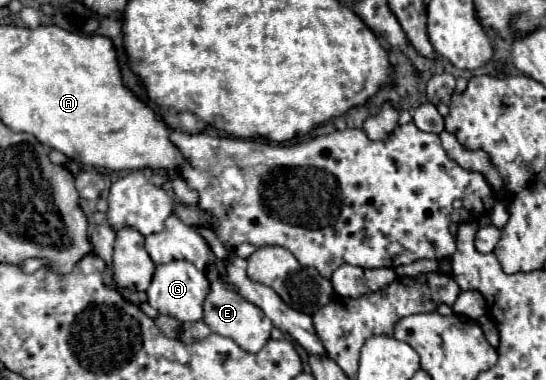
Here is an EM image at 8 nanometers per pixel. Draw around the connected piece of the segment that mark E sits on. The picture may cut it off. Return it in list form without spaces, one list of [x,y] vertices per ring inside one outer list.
[[[219,275],[211,277],[211,291],[209,291],[209,295],[207,295],[203,321],[209,325],[209,329],[211,329],[213,333],[233,339],[241,349],[245,349],[245,351],[249,351],[249,353],[261,351],[263,345],[269,341],[271,329],[273,329],[271,319],[267,319],[265,313],[263,313],[259,307],[255,307],[253,303],[245,301],[237,291],[229,289],[229,287],[221,281]]]

